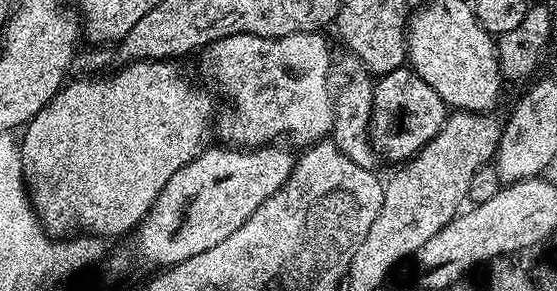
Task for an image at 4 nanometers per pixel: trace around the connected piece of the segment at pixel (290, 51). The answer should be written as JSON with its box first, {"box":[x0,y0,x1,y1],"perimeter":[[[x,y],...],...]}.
{"box":[201,31,335,149],"perimeter":[[[301,31],[284,37],[233,35],[201,48],[202,67],[218,86],[217,94],[226,95],[230,108],[216,119],[216,135],[223,144],[253,149],[273,144],[281,135],[291,135],[298,149],[321,143],[334,130],[335,96],[330,95],[330,43],[325,34]]]}

